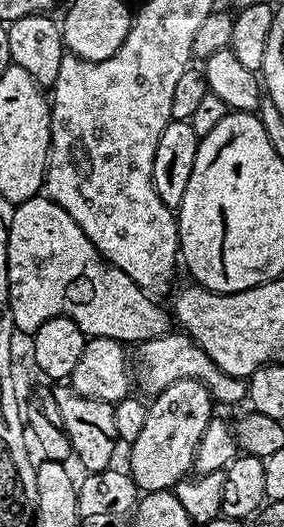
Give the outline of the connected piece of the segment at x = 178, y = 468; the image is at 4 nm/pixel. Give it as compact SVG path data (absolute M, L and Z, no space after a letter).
M195 379L175 381L175 385L167 385L167 389L156 392L148 404L147 422L139 432L139 437L128 448L129 464L127 470L135 481L138 492L168 491L176 488L180 479L186 478L194 470L193 462L199 449L199 441L203 441L203 432L207 425L215 418L215 400L205 384Z

